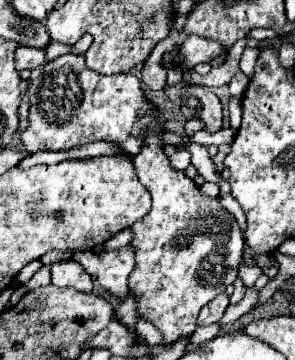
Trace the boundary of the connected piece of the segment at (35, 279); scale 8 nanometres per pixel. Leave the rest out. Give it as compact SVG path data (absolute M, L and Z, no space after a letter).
M42 265L42 267L32 275L32 279L30 279L26 285L18 285L16 289L34 291L34 289L40 289L40 287L44 287L44 285L48 285L48 283L50 283L50 267Z

